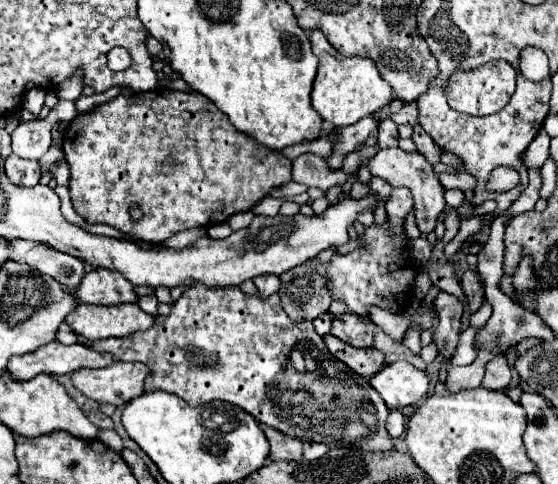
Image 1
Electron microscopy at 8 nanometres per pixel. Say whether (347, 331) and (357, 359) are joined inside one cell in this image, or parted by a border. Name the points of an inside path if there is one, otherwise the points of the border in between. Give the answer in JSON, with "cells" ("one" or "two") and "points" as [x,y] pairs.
{"cells":"two","points":[[329,332],[333,336],[336,336],[336,339],[343,340],[344,343],[350,344],[352,347],[362,349],[372,347]]}

